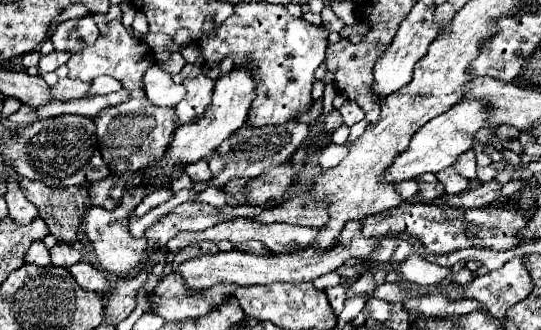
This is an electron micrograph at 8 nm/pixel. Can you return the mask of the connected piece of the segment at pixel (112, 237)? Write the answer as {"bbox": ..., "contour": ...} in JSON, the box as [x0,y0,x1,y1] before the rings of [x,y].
{"bbox":[86,186,152,276],"contour":[[[138,186],[134,188],[134,194],[128,194],[124,192],[118,208],[114,210],[106,210],[106,208],[98,208],[98,206],[88,206],[88,216],[86,216],[86,236],[88,240],[92,240],[92,246],[94,246],[94,252],[100,260],[100,266],[104,270],[110,270],[118,276],[132,276],[138,266],[142,264],[144,256],[148,254],[148,244],[146,244],[146,238],[138,240],[138,238],[132,238],[130,232],[128,232],[128,218],[132,214],[132,210],[140,204],[141,199],[146,196],[152,186]]]}

